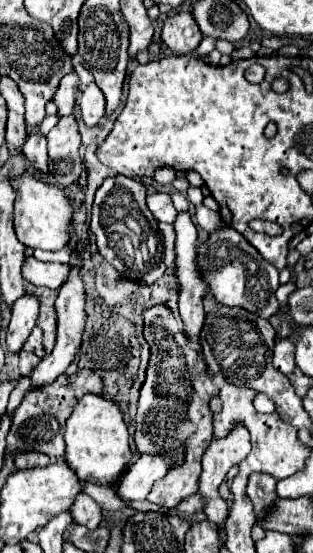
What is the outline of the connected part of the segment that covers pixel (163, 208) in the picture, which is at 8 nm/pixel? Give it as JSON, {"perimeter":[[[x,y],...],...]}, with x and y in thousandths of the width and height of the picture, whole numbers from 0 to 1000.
{"perimeter":[[[492,347],[492,351],[479,351],[479,354],[466,358],[466,369],[473,369],[479,383],[498,391],[498,398],[511,398],[511,401],[550,405],[550,398],[562,394],[562,376],[550,373],[543,351]]]}

